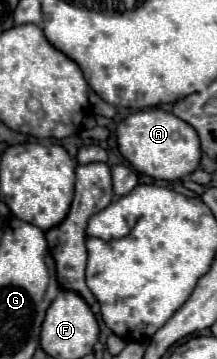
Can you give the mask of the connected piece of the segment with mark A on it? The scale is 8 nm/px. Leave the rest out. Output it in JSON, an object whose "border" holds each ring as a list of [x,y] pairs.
{"border":[[[160,108],[140,110],[130,114],[116,128],[118,148],[134,170],[152,176],[156,180],[180,180],[192,174],[200,164],[200,140],[190,124]]]}

